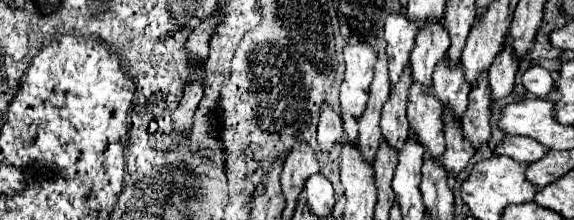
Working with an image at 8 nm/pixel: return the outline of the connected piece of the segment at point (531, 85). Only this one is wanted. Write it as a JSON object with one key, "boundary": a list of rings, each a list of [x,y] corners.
{"boundary":[[[539,65],[529,67],[529,69],[523,73],[521,81],[523,81],[523,87],[525,87],[531,95],[535,95],[535,97],[539,97],[539,99],[545,99],[547,93],[553,89],[553,77],[551,77],[551,73],[549,73],[547,69],[539,67]]]}

